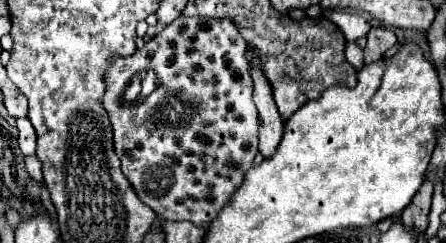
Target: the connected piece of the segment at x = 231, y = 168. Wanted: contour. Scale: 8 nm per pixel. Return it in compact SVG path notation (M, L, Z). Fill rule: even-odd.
M179 16L133 56L117 58L107 70L105 82L107 90L103 106L113 124L115 150L121 160L121 170L133 184L137 196L163 220L187 220L197 226L207 226L241 186L245 172L253 166L257 154L257 110L251 98L253 80L249 74L247 42L241 38L237 26L233 26L233 20ZM145 70L155 70L157 88L143 102L123 102L123 94L131 78ZM169 96L177 96L195 106L201 102L201 108L177 126L173 122L161 124L159 110Z

